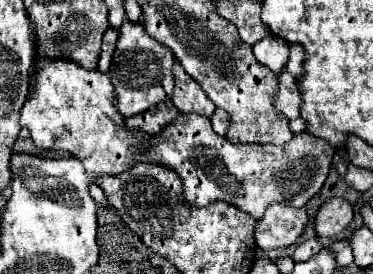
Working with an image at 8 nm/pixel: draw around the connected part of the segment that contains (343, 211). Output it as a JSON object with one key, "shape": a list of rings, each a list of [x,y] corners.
{"shape":[[[333,197],[319,207],[313,227],[319,237],[335,239],[347,231],[351,221],[353,221],[353,207],[345,199]]]}

